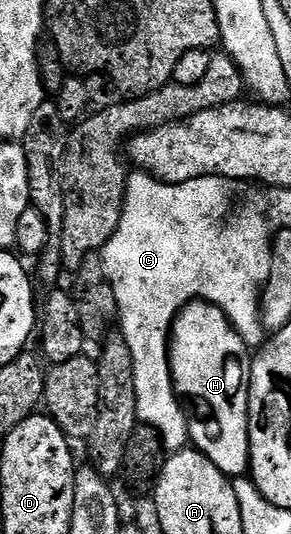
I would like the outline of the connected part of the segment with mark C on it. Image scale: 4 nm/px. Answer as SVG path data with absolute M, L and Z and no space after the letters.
M135 170L126 181L126 200L122 206L120 225L116 229L116 233L112 233L112 237L106 242L106 246L100 252L102 264L104 265L104 273L108 273L108 281L112 285L112 293L116 293L116 305L118 306L116 323L117 326L122 326L119 327L120 333L126 339L128 349L132 349L138 418L145 426L155 427L158 430L163 445L165 445L167 452L170 453L183 450L190 438L190 430L186 424L187 412L179 400L177 391L174 390L174 379L170 376L170 328L179 311L186 304L195 301L214 303L228 316L239 337L246 340L247 347L251 349L261 348L268 338L268 332L262 326L260 318L260 296L262 288L266 286L266 281L270 278L270 263L274 260L270 219L262 212L262 207L258 203L242 203L238 207L238 219L226 219L230 215L230 206L234 203L234 191L230 187L233 187L231 180L223 179L216 175L205 175L199 179L184 181L183 183L164 183L161 179L154 178L153 175L147 175L145 171Z

